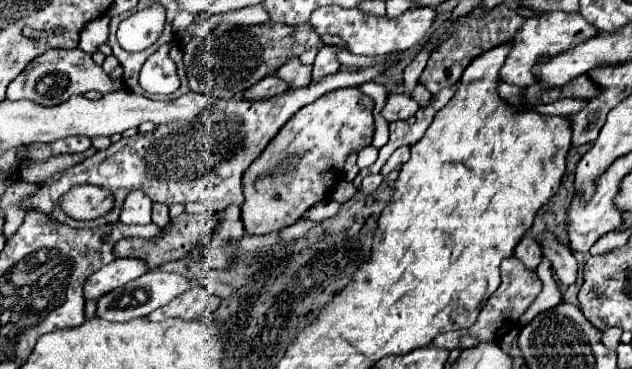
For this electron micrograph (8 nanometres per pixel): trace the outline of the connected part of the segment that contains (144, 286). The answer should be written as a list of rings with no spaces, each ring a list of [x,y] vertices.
[[[154,269],[154,271],[144,273],[138,279],[130,281],[126,287],[118,287],[118,289],[98,297],[96,317],[108,319],[108,321],[130,321],[130,319],[136,319],[136,317],[146,317],[154,309],[170,303],[176,295],[186,291],[186,287],[190,287],[190,281],[186,277],[182,277],[178,273],[166,273],[166,271]]]

